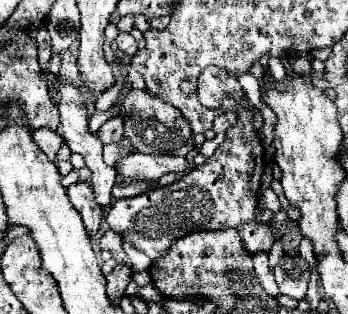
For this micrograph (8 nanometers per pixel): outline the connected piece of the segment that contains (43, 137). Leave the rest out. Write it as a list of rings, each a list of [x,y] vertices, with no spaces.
[[[38,128],[38,130],[32,132],[32,138],[34,138],[34,142],[38,144],[38,148],[40,148],[52,162],[56,160],[58,150],[64,146],[62,136],[60,136],[58,132],[54,132],[54,130],[42,130],[42,128]]]

